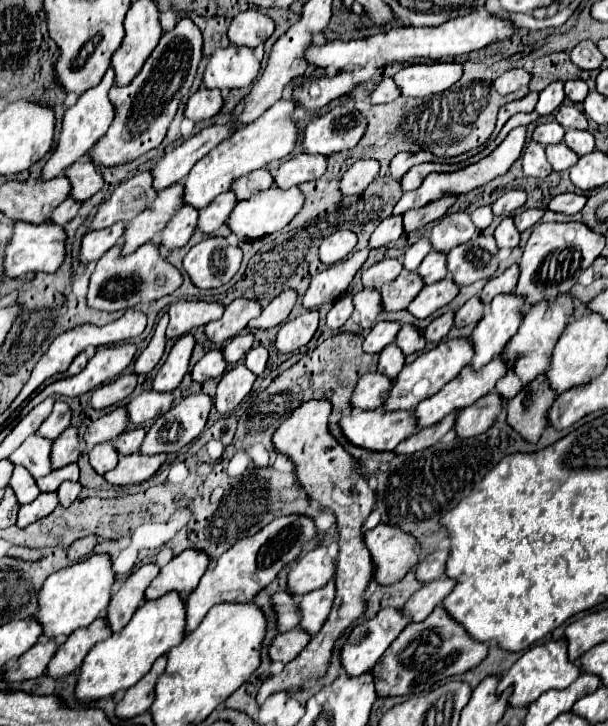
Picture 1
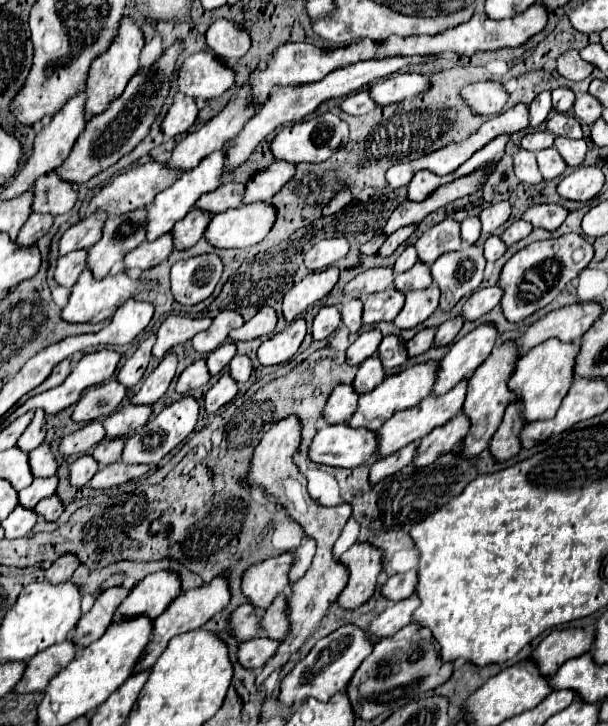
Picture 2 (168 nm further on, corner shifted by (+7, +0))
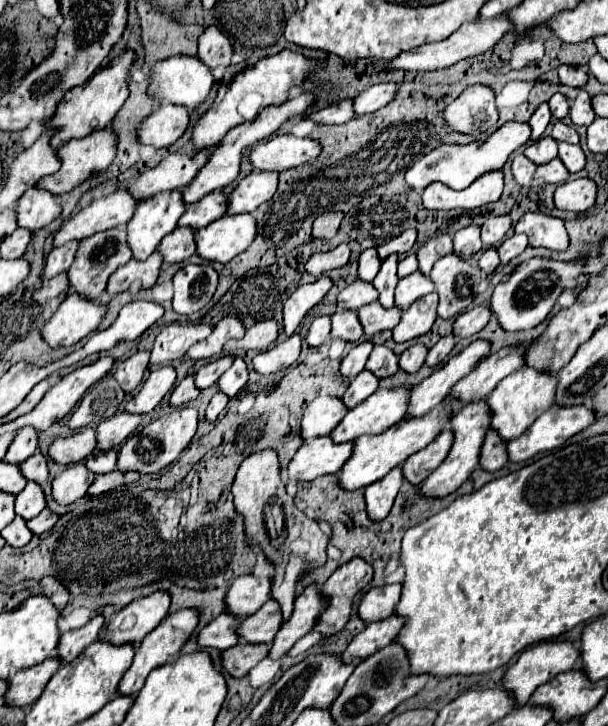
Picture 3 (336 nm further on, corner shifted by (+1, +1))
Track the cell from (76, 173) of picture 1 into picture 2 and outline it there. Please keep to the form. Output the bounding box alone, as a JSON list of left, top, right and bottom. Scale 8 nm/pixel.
[33,170,77,214]

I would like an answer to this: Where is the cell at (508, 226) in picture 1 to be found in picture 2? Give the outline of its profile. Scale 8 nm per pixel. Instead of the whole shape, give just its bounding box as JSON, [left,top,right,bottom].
[483,234,507,262]

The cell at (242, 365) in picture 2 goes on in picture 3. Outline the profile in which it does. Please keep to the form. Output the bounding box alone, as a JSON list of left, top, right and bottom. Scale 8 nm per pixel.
[217,359,247,399]

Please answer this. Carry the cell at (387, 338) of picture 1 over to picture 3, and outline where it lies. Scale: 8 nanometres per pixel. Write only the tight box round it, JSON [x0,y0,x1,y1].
[339,341,373,379]

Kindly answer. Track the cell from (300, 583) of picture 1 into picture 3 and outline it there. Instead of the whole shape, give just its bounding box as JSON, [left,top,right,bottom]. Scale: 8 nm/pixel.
[223,575,271,619]

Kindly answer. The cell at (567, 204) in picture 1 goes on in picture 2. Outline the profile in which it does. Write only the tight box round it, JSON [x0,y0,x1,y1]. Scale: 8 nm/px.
[523,204,569,230]

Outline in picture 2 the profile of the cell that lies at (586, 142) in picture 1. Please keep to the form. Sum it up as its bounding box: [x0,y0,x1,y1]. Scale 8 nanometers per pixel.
[555,138,587,166]

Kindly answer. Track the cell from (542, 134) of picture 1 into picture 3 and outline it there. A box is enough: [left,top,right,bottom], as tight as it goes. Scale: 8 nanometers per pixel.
[523,137,557,165]

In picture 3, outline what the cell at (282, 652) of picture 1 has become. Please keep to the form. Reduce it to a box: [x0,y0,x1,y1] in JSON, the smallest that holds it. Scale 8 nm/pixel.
[221,645,269,677]

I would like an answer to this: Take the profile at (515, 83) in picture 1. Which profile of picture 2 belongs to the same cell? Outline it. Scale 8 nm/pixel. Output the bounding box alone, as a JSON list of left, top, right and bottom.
[463,82,509,114]

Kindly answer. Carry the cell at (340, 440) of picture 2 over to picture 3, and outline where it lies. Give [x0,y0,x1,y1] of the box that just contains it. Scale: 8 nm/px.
[287,435,349,481]

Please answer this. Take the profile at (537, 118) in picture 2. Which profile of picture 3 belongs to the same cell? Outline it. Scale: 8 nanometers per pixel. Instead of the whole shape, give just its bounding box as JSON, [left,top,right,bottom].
[529,103,551,141]

